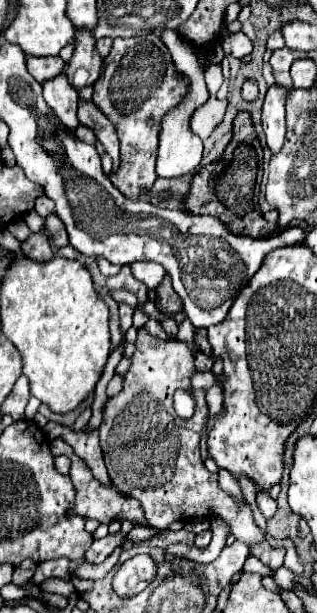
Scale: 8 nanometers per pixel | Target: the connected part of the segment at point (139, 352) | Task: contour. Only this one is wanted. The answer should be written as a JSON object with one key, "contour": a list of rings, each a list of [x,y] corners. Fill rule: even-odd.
{"contour":[[[145,327],[139,329],[123,389],[107,401],[103,423],[99,425],[109,477],[119,491],[139,499],[147,521],[155,529],[165,529],[175,519],[221,517],[233,529],[237,541],[243,541],[245,545],[265,541],[263,531],[253,521],[249,505],[239,507],[223,493],[217,475],[209,473],[201,461],[199,439],[207,421],[207,401],[205,391],[195,391],[191,387],[193,373],[193,355],[183,341],[161,341],[159,337],[149,335]],[[177,387],[183,387],[183,391],[191,393],[195,399],[195,413],[191,419],[177,417],[173,409]]]}

